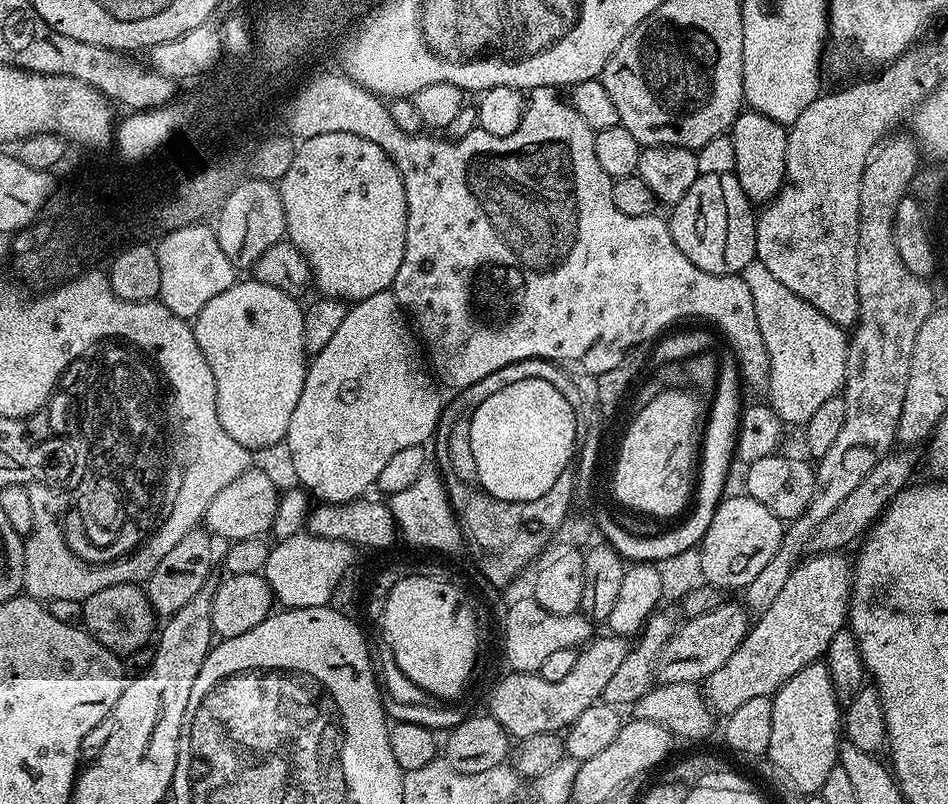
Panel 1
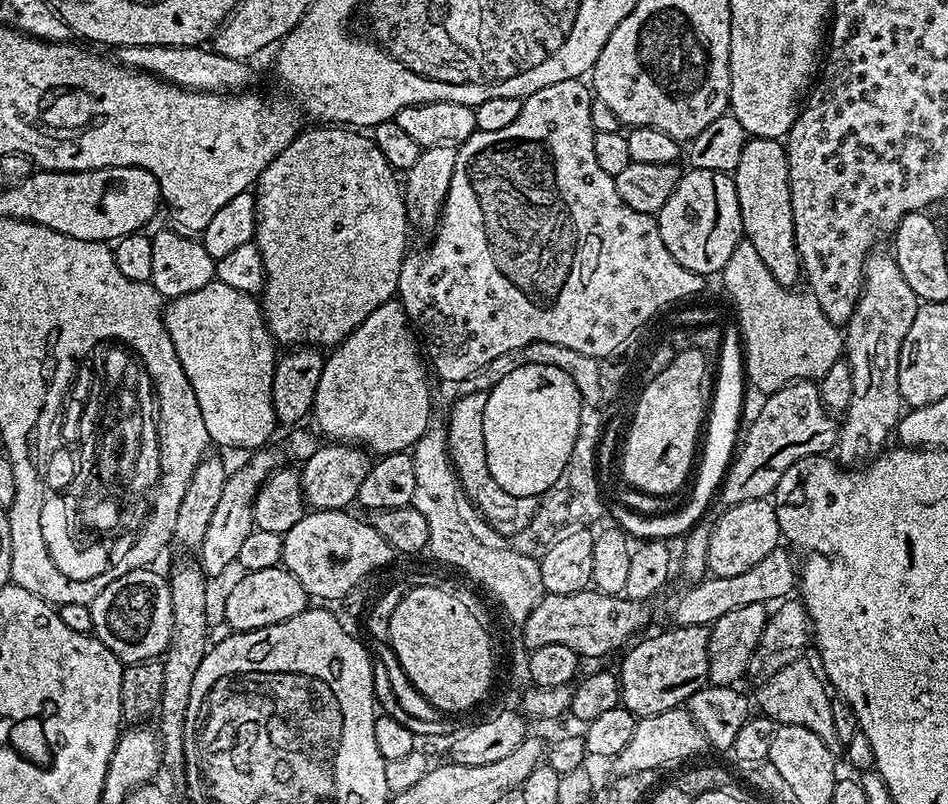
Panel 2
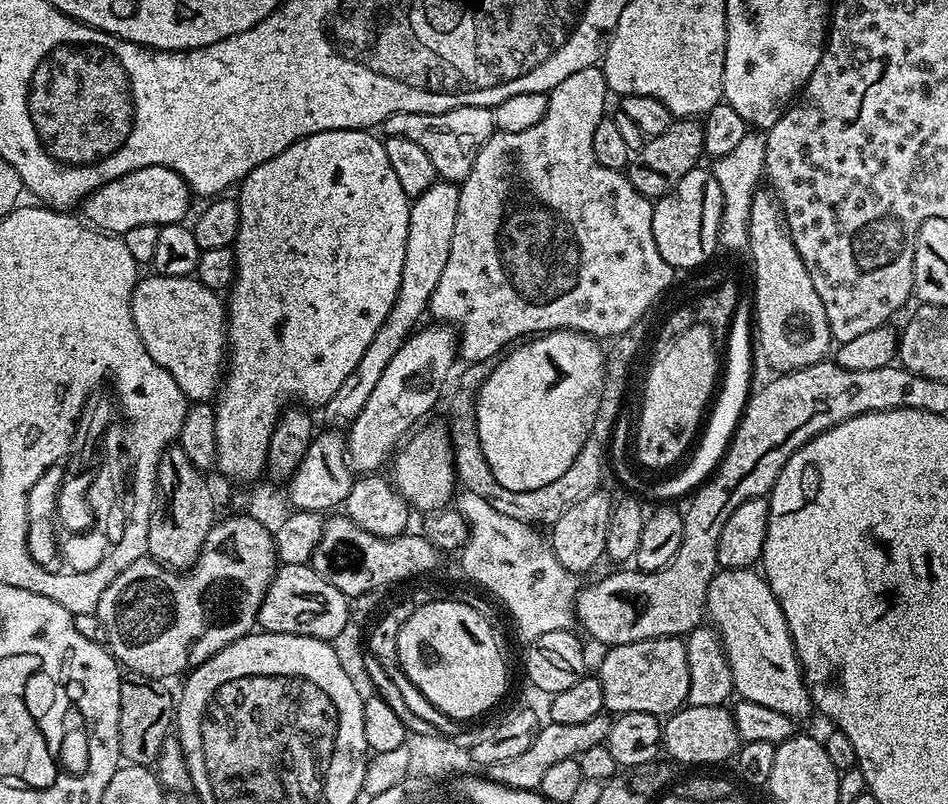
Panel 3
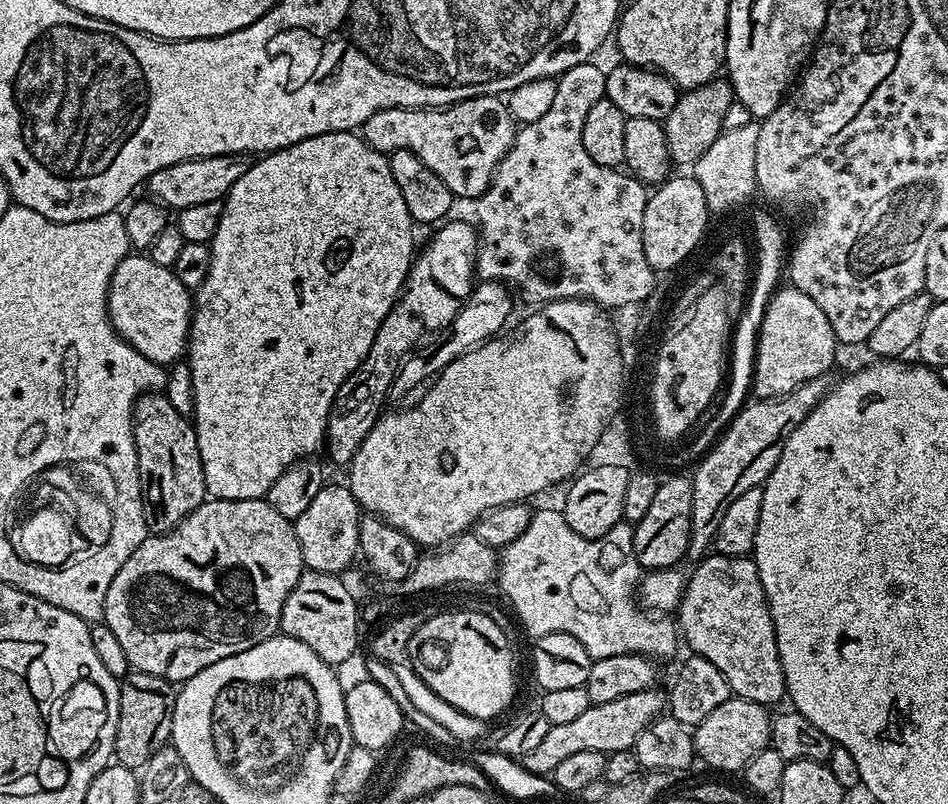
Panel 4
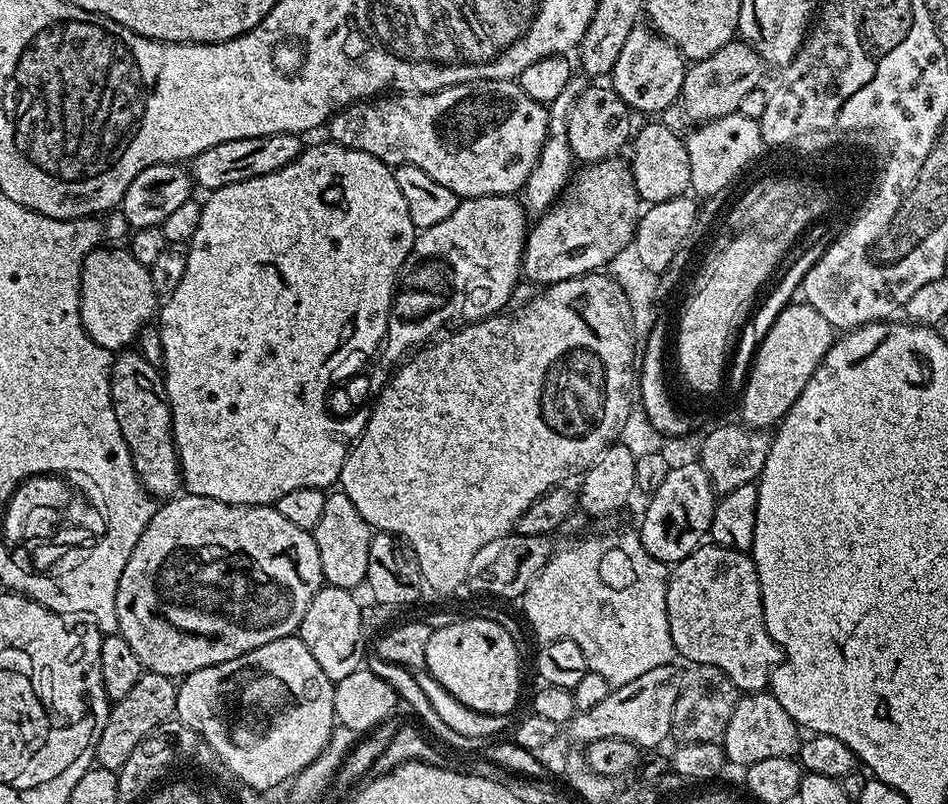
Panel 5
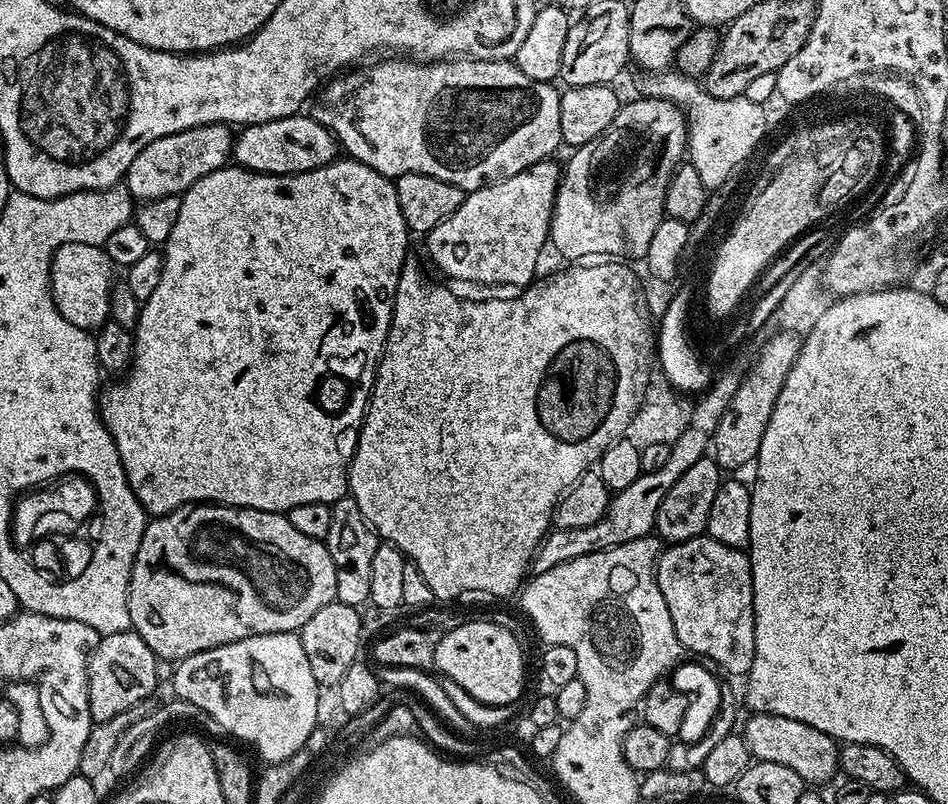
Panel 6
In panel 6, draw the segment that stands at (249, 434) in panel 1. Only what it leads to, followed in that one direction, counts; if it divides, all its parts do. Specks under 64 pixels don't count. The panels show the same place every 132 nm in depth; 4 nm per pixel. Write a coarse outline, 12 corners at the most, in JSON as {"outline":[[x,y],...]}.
{"outline":[[98,244],[52,256],[52,297],[66,322],[110,319],[114,265]]}

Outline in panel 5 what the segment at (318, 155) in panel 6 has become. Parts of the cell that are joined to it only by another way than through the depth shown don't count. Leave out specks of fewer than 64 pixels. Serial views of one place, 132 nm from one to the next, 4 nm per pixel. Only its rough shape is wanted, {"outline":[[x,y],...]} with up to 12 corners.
{"outline":[[297,133],[218,142],[190,161],[209,193],[297,160]]}

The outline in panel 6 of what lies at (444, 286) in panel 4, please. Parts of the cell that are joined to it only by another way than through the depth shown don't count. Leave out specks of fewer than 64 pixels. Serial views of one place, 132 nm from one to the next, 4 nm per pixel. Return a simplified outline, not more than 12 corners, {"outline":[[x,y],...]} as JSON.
{"outline":[[561,165],[467,193],[426,233],[452,280],[533,283]]}

